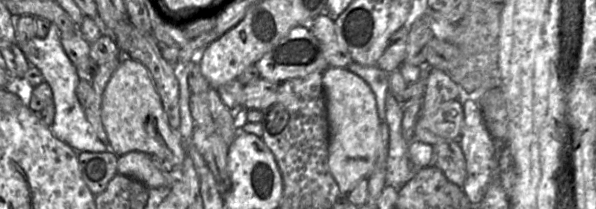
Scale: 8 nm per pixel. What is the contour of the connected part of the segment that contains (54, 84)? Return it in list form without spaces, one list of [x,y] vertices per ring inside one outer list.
[[[55,24],[44,38],[34,37],[26,42],[18,43],[30,65],[37,67],[52,89],[55,116],[50,126],[51,131],[59,140],[65,142],[77,152],[105,152],[110,150],[94,132],[88,122],[84,107],[76,95],[76,87],[81,80],[77,74],[76,66],[71,62],[61,44],[61,32]]]

